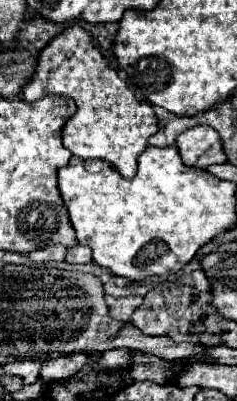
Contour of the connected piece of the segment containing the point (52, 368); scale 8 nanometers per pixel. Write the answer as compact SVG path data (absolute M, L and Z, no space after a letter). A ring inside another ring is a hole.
M71 353L71 355L61 355L57 359L47 359L43 361L39 379L45 385L71 379L71 375L77 375L89 361L91 361L89 353Z

